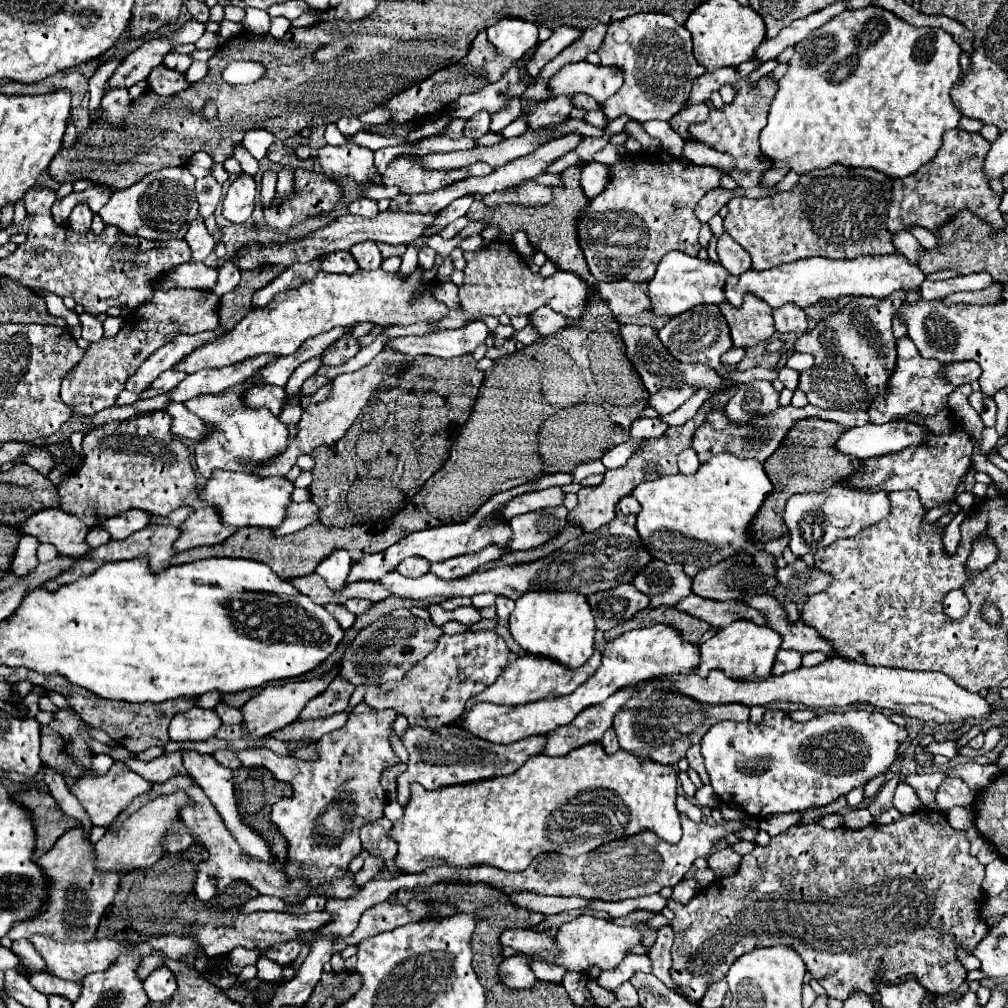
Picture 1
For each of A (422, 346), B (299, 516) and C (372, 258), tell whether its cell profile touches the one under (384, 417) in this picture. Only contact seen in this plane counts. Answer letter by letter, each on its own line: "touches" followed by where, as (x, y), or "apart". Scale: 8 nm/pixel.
A: touches (442, 357)
B: touches (319, 508)
C: apart

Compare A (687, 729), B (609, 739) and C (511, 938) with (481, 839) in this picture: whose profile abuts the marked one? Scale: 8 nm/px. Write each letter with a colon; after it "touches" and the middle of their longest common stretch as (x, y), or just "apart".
A: touches (644, 756)
B: touches (606, 749)
C: apart

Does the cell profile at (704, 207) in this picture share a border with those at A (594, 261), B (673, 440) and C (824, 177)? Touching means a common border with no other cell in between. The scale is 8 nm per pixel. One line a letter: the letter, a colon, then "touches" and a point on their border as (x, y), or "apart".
A: touches (700, 201)
B: apart
C: touches (735, 196)

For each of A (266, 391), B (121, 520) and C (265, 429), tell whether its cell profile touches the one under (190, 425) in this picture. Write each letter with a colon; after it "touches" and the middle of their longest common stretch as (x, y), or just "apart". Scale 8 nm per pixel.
A: apart
B: apart
C: touches (203, 421)

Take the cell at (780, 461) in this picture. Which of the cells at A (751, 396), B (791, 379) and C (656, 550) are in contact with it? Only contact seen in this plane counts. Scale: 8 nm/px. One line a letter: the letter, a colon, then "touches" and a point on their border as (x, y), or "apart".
A: apart
B: apart
C: touches (763, 500)

